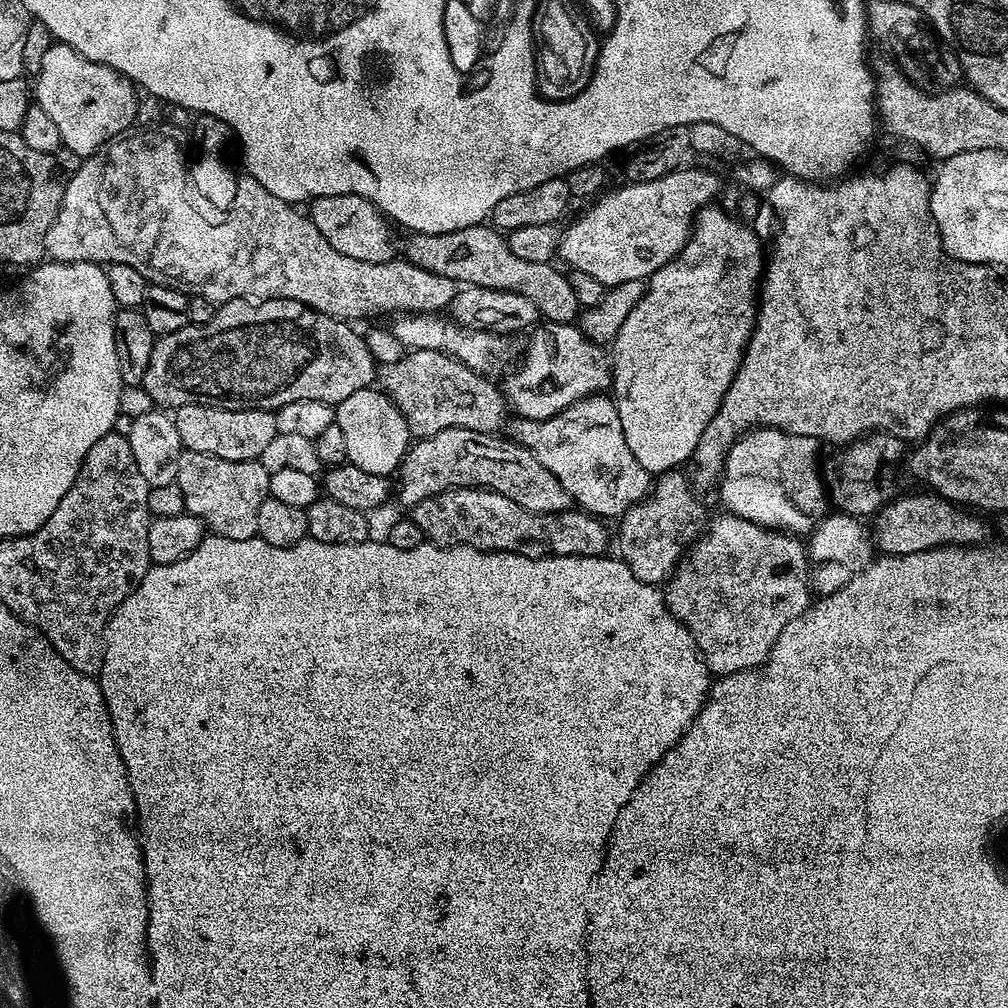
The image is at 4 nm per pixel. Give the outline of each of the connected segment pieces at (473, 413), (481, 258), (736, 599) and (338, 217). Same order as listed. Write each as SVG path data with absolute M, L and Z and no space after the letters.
M412 350L398 362L383 365L378 372L378 384L384 395L398 406L409 433L416 438L433 436L447 428L496 434L510 416L510 405L503 391L497 385L495 388L489 377L479 376L438 350Z
M487 223L446 234L418 232L407 238L408 245L405 248L403 245L402 252L408 261L422 270L442 274L445 281L455 282L460 286L510 290L510 294L522 294L522 298L538 306L545 321L554 324L571 324L582 311L571 279L567 275L563 276L555 268L555 263L526 262L525 259L518 258L518 254L510 250L507 239Z
M731 514L723 515L707 521L699 539L688 549L662 588L664 598L678 622L690 630L709 673L717 677L757 668L764 663L778 634L782 634L790 621L808 611L814 596L810 587L808 549L799 535L763 528Z
M334 194L320 196L311 201L310 215L318 234L334 246L336 254L346 254L346 258L358 258L358 262L390 262L397 259L398 244L392 241L393 229L384 213L377 210L366 198L354 194Z

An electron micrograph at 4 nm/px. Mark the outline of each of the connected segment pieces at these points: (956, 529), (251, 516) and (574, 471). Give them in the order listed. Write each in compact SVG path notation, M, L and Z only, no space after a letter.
M923 490L917 496L904 496L893 499L884 505L876 513L870 524L870 535L875 547L886 556L901 556L902 554L918 554L919 552L929 552L932 548L945 548L951 544L957 546L980 546L985 543L988 536L988 528L984 525L985 517L972 510L965 510L957 506L950 500L945 500L943 496L933 494L931 491Z
M181 451L176 485L182 490L184 511L197 516L209 533L250 540L257 535L258 510L268 494L269 474L259 460L227 460L214 454Z
M611 395L588 396L584 400L566 406L566 410L545 420L516 418L511 421L511 424L511 439L520 446L528 448L530 454L550 474L554 474L562 488L569 492L577 509L601 518L609 518L608 516L619 518L626 510L630 510L630 506L640 503L652 490L653 473L642 470L638 458L634 458L634 453L626 442L626 434L622 434L622 418L618 418L616 401Z

